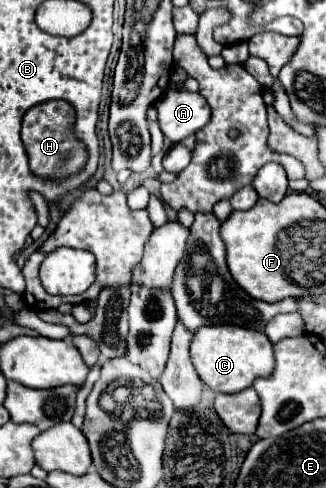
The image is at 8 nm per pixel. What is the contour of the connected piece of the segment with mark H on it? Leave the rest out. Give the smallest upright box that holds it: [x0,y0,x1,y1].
[22,101,86,177]

